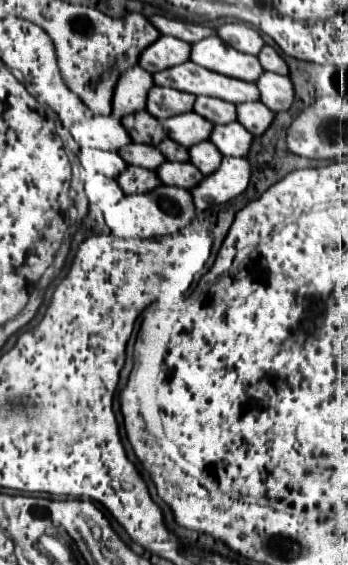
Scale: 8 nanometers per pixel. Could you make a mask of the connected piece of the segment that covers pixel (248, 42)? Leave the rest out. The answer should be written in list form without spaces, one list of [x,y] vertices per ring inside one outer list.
[[[243,22],[223,24],[223,26],[217,30],[217,34],[219,34],[219,38],[221,38],[223,42],[227,42],[229,46],[233,46],[235,50],[245,52],[245,54],[257,56],[257,52],[265,46],[261,34],[259,34],[255,28],[243,24]]]

